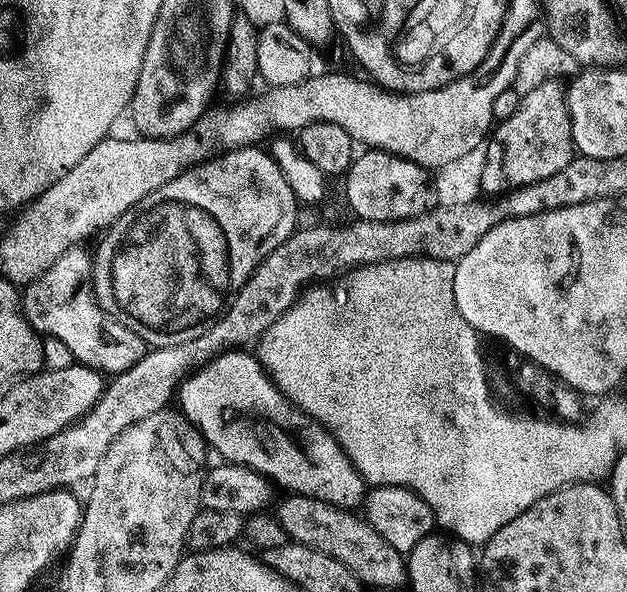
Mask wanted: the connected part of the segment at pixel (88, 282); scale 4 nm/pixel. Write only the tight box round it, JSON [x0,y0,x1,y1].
[19,244,147,375]

